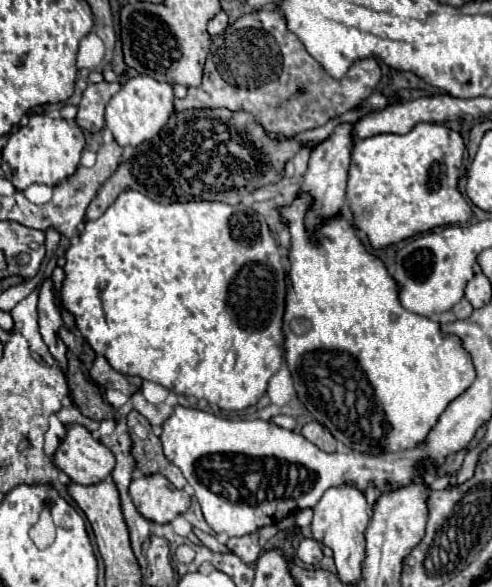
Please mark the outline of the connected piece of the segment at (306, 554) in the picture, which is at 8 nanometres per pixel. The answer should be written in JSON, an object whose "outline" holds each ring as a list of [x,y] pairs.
{"outline":[[[301,539],[301,545],[297,549],[297,555],[307,565],[317,565],[323,559],[321,545],[315,539]]]}

